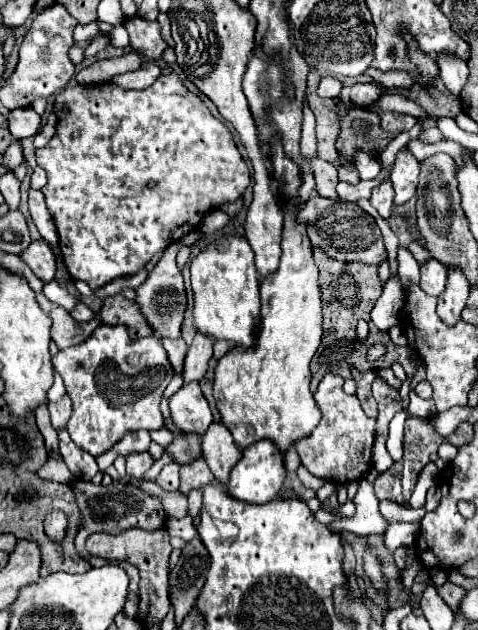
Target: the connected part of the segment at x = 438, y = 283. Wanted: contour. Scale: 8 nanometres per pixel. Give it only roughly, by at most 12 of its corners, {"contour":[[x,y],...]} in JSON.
{"contour":[[438,260],[420,266],[420,288],[440,296],[446,286],[446,266]]}

